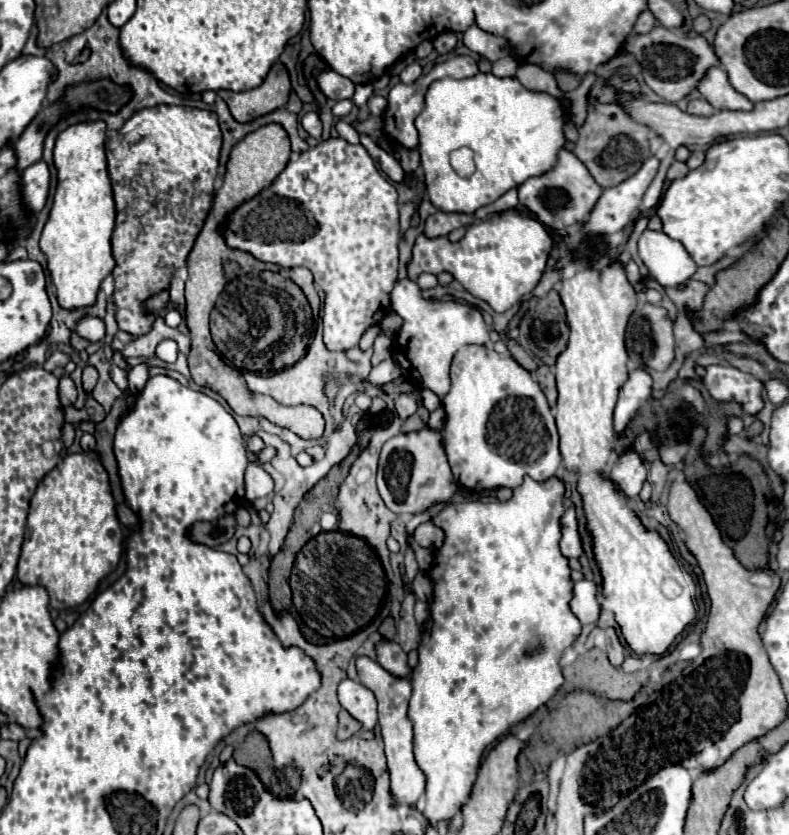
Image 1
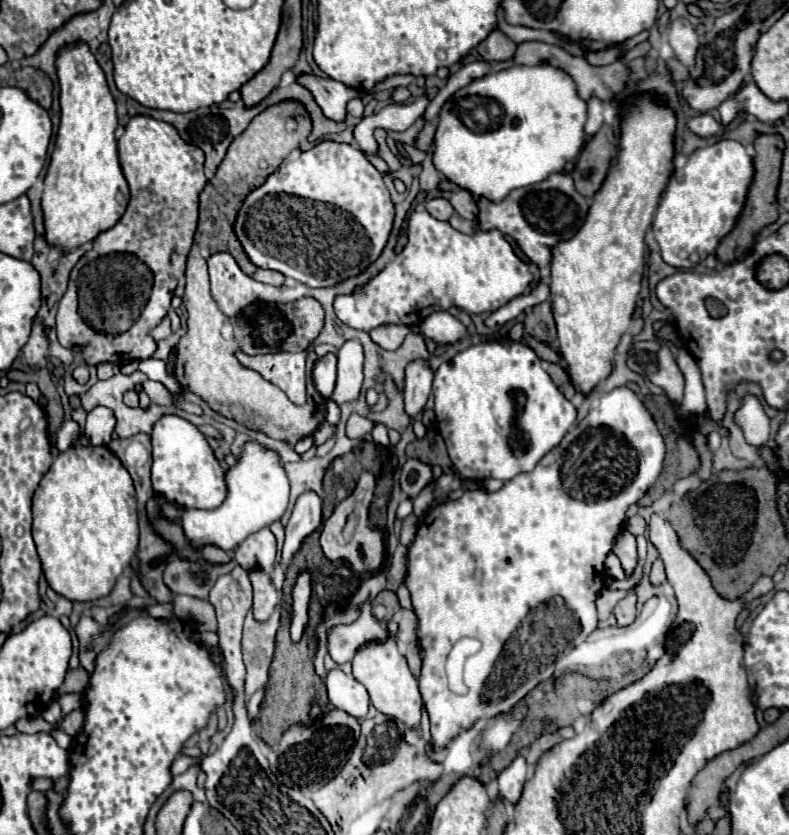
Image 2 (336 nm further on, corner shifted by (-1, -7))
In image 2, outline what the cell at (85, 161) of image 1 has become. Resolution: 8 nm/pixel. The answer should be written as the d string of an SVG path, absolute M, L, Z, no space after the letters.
M76 43L68 45L58 53L58 79L60 79L60 129L56 135L56 145L50 157L50 165L44 179L44 193L42 193L42 211L44 211L44 229L46 241L52 247L68 253L88 241L94 241L100 233L108 231L116 225L128 205L128 183L122 175L118 163L118 149L116 149L116 103L108 89L104 71L96 63L94 55L86 45Z

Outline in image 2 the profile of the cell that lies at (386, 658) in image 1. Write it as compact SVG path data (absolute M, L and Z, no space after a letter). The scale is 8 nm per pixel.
M366 603L362 615L352 625L340 625L330 629L330 637L328 637L330 657L336 663L352 661L352 657L362 645L384 643L388 637L390 631L372 615L370 603Z

